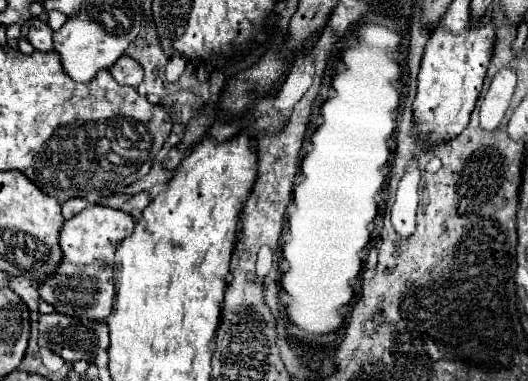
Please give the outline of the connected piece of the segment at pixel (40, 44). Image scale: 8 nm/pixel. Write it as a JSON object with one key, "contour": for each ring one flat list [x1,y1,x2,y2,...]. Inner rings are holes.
{"contour":[[32,20,30,28,28,28,28,40,36,50,54,50,52,44,52,28,40,20]]}

